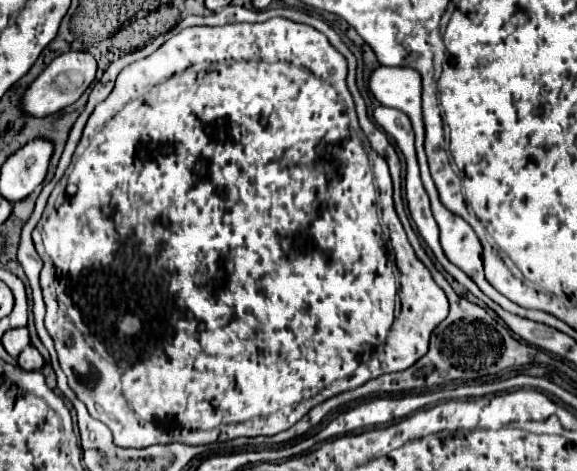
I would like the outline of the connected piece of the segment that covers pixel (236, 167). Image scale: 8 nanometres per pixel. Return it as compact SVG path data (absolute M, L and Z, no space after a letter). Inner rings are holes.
M269 19L265 23L235 23L235 25L225 25L225 27L189 27L189 29L183 29L179 35L171 37L165 45L161 45L149 57L127 65L119 73L115 89L111 91L111 95L101 105L95 107L93 115L89 117L89 121L83 129L83 137L78 143L68 167L73 167L73 171L71 171L69 179L65 179L66 172L56 185L48 198L42 218L38 223L38 225L42 225L45 222L42 243L45 249L45 258L49 258L53 270L41 269L41 291L43 291L43 301L45 301L45 327L49 331L49 335L53 337L53 341L55 341L55 349L57 349L57 355L59 355L61 369L67 375L67 383L73 389L73 393L77 395L77 399L85 403L89 415L93 419L99 419L101 423L105 423L111 429L117 447L143 449L143 447L149 447L149 445L165 445L165 443L175 443L175 441L187 443L187 445L207 445L207 443L229 441L229 439L235 439L235 437L275 435L275 433L281 433L281 431L293 427L305 413L309 413L309 409L323 403L325 399L329 399L333 395L339 395L343 391L357 389L365 381L375 379L379 375L393 373L393 371L405 371L411 365L415 365L427 353L429 335L447 317L449 303L447 303L447 297L445 297L443 289L431 279L429 271L425 271L425 265L413 255L413 247L409 245L407 235L403 231L403 225L401 225L401 221L399 221L399 217L393 209L393 197L391 197L393 195L393 185L391 185L389 167L371 149L368 139L359 127L355 104L351 99L351 95L349 95L347 85L345 85L345 77L347 77L347 63L345 63L343 55L339 55L329 45L329 41L323 33L319 33L317 29L313 29L309 25L301 25L301 23L295 23L295 21L289 21L289 19ZM64 192L65 199L63 199L63 203L57 207L57 211L53 215L50 215L55 209L58 194ZM201 267L207 271L207 277L211 275L209 267L211 267L211 271L217 271L217 277L219 277L219 273L223 273L225 277L221 277L221 281L217 279L215 283L201 285L199 283L201 273L203 273ZM397 299L401 303L401 313L395 317L395 301Z

